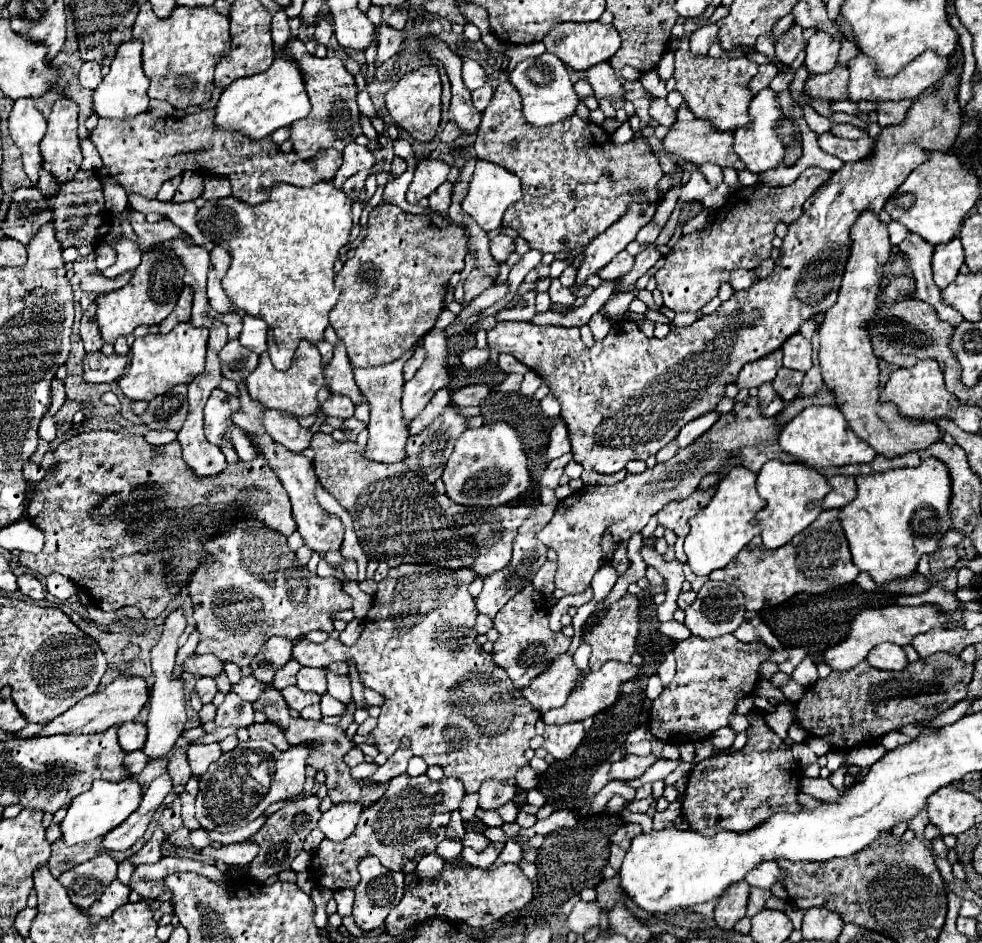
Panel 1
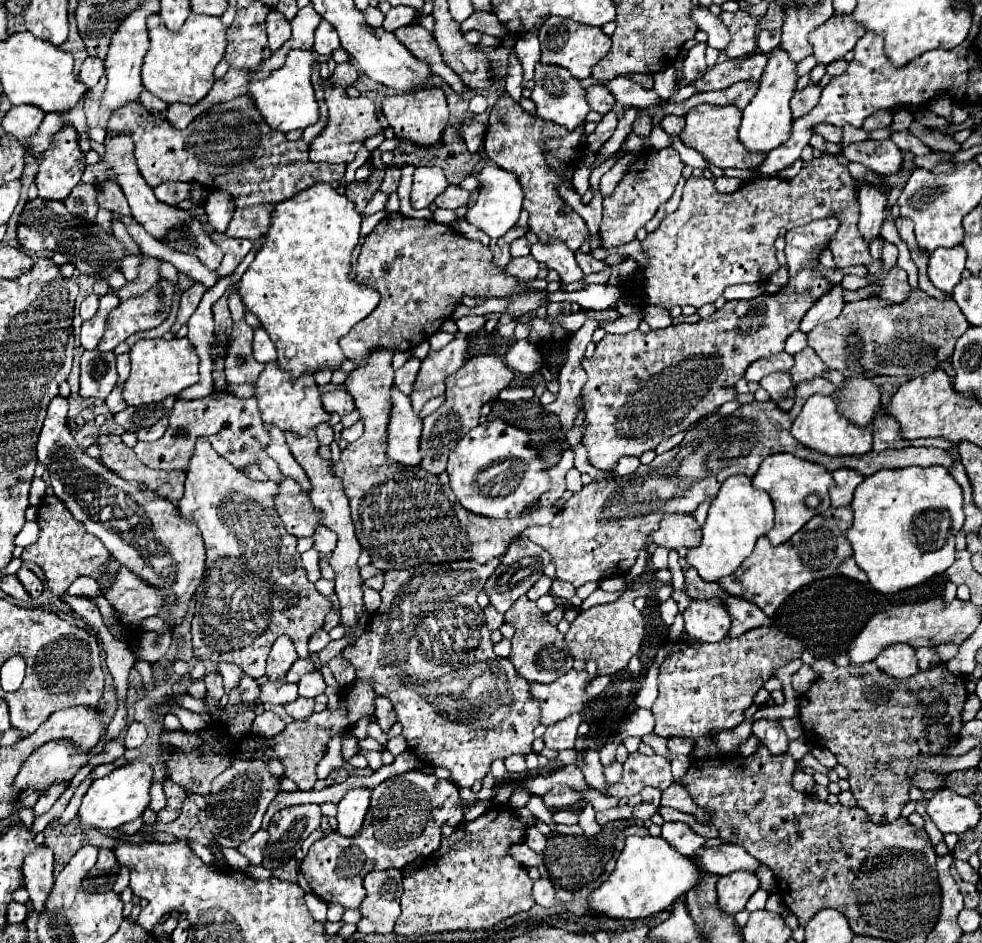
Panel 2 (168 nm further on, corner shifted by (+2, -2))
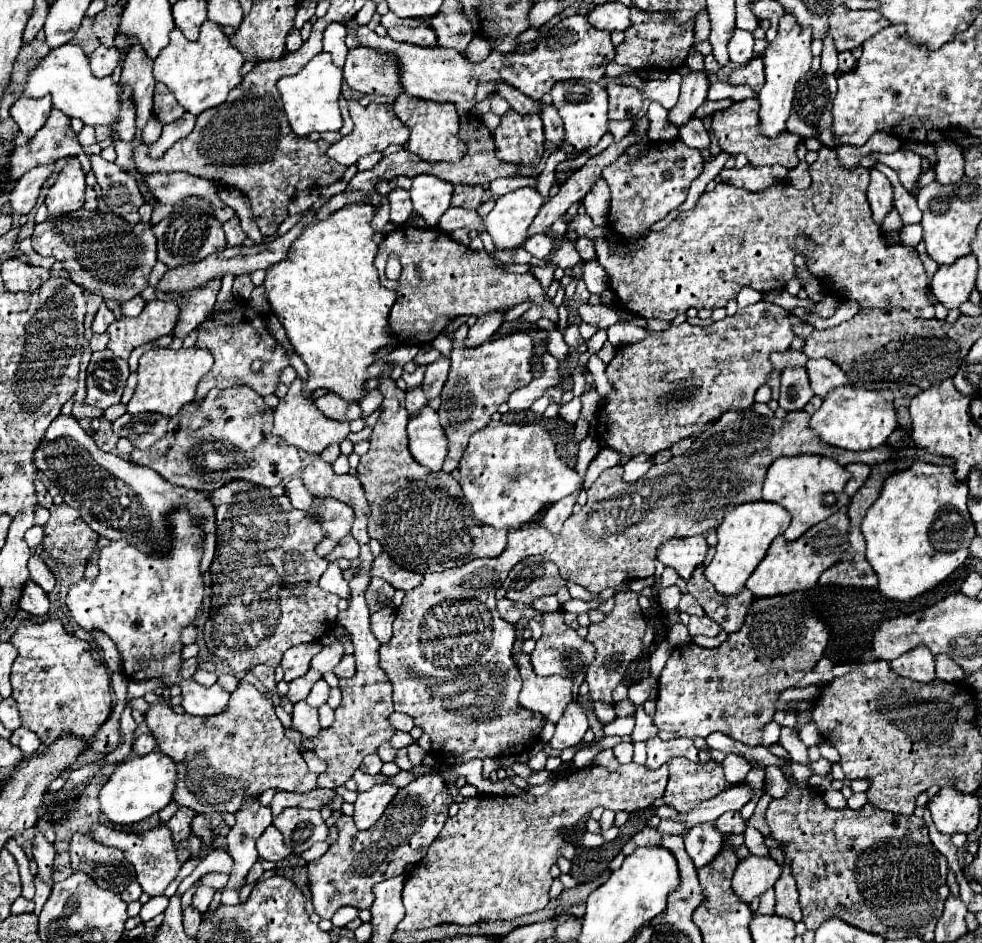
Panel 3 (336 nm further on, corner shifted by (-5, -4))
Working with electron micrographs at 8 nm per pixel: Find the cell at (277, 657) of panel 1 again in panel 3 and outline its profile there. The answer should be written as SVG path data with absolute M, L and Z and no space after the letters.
M312 642L312 644L300 644L300 646L292 646L284 652L280 666L284 668L284 680L292 682L294 678L300 678L308 672L310 668L310 660L322 650L320 642Z

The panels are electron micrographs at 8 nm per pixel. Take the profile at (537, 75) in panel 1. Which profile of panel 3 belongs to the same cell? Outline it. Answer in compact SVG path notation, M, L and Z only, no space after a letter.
M562 80L552 86L550 96L566 128L562 150L580 152L598 144L598 140L608 132L608 94L602 84L592 84L588 80Z

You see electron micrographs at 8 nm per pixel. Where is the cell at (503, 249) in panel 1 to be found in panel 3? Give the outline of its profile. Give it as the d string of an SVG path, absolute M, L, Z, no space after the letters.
M536 234L536 236L530 236L522 248L526 252L530 252L534 258L546 258L552 250L552 238L546 236L546 234Z

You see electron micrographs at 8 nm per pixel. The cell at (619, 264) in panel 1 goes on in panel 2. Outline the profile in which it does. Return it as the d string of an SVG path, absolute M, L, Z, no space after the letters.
M577 250L577 252L575 252L575 258L577 258L579 268L583 270L583 274L593 274L593 272L601 272L601 270L609 268L609 266L603 264L601 260L593 258L591 252L581 252L581 250Z

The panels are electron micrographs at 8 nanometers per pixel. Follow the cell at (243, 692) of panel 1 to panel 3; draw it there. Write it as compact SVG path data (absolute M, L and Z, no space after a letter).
M308 670L306 676L296 678L296 680L290 682L290 688L288 688L286 698L288 698L292 704L294 704L294 702L300 702L300 700L306 700L308 692L312 690L312 684L314 684L316 680L320 680L320 678L322 678L320 674L316 674L314 670Z

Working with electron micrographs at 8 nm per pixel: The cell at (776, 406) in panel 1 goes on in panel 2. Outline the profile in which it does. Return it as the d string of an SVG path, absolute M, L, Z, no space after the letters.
M781 372L781 374L769 374L759 382L771 396L771 400L775 400L779 404L781 410L789 412L793 408L795 402L795 382L791 380L789 372Z

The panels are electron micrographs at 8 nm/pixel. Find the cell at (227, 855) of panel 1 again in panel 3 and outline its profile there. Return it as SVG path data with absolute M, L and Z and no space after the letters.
M268 826L264 830L264 834L256 842L256 850L258 850L260 858L270 860L270 862L278 862L290 854L290 850L282 842L280 830L276 830L274 826Z

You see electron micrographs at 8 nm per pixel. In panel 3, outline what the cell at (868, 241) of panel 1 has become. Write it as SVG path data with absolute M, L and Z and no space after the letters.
M872 168L870 170L870 186L866 190L866 196L868 196L868 202L870 202L870 208L872 208L876 224L882 224L886 214L894 208L892 192L894 190L892 190L890 180L882 172Z

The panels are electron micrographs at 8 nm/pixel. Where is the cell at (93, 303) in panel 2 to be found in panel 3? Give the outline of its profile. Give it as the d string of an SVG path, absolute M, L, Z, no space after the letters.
M100 304L100 308L98 308L98 312L96 312L96 316L94 316L94 322L92 322L92 330L94 332L106 332L106 328L114 322L116 318L114 318L114 314L112 314L112 310L106 306L106 304Z

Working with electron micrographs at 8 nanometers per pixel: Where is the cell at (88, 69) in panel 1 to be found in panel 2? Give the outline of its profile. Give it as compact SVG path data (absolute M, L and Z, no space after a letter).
M89 56L83 64L81 64L81 72L79 72L79 78L89 86L93 88L99 78L103 76L103 60L97 60L93 56Z

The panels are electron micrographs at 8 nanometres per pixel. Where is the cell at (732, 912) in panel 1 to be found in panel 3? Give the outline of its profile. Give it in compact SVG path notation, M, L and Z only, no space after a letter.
M748 856L744 862L738 864L734 872L732 890L742 902L750 904L754 898L772 888L778 876L780 876L780 866L772 858Z

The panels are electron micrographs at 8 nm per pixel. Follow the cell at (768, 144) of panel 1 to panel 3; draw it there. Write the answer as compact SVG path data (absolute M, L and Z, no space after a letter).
M786 12L786 16L780 20L776 40L768 44L762 56L764 70L766 70L766 84L758 92L758 102L760 102L760 124L758 126L766 138L778 138L786 130L786 120L792 112L792 102L796 96L796 84L810 70L810 62L812 62L810 42L812 42L812 30L800 30L794 18Z

